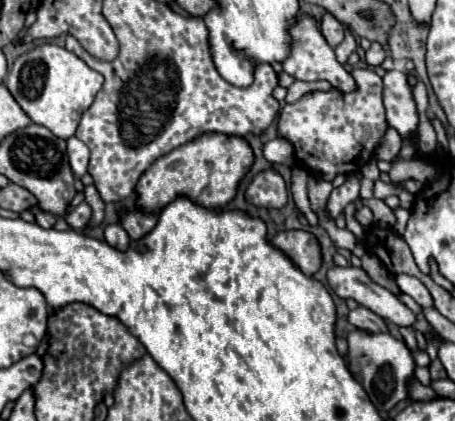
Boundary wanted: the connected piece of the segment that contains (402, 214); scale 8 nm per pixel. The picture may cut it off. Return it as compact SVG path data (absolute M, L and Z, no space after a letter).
M396 208L395 209L396 223L394 225L394 233L397 236L403 236L406 229L407 222L409 220L411 209Z

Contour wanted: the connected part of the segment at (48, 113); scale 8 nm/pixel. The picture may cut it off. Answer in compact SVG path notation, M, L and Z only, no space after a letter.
M40 44L14 60L6 88L32 122L46 126L54 136L66 140L74 136L82 112L90 108L102 82L104 78L96 70L88 68L76 54L56 44Z

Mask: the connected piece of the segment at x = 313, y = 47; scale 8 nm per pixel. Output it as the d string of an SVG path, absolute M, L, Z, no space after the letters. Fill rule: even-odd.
M300 14L298 16L298 24L290 32L292 32L292 54L282 64L284 72L288 72L296 80L328 80L340 92L354 92L354 88L356 88L354 78L336 60L334 50L328 46L328 42L324 40L322 32L316 28L314 18L310 18L308 14Z

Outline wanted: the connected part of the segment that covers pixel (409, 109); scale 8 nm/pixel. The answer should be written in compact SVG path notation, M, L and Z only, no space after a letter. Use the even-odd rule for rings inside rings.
M388 70L382 76L382 82L386 120L392 128L400 132L400 136L408 136L418 126L418 110L412 98L412 90L408 86L408 78L404 72Z

